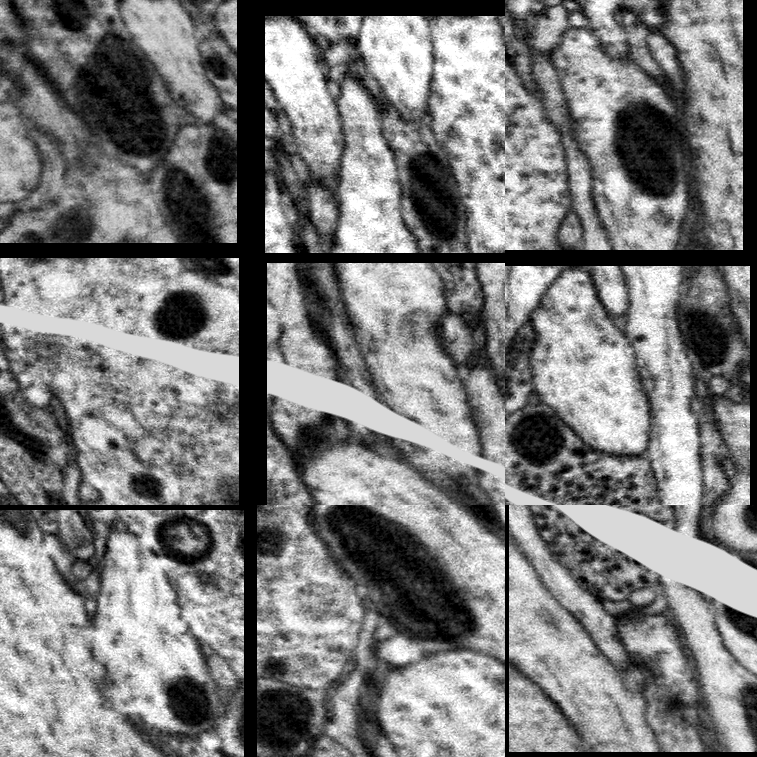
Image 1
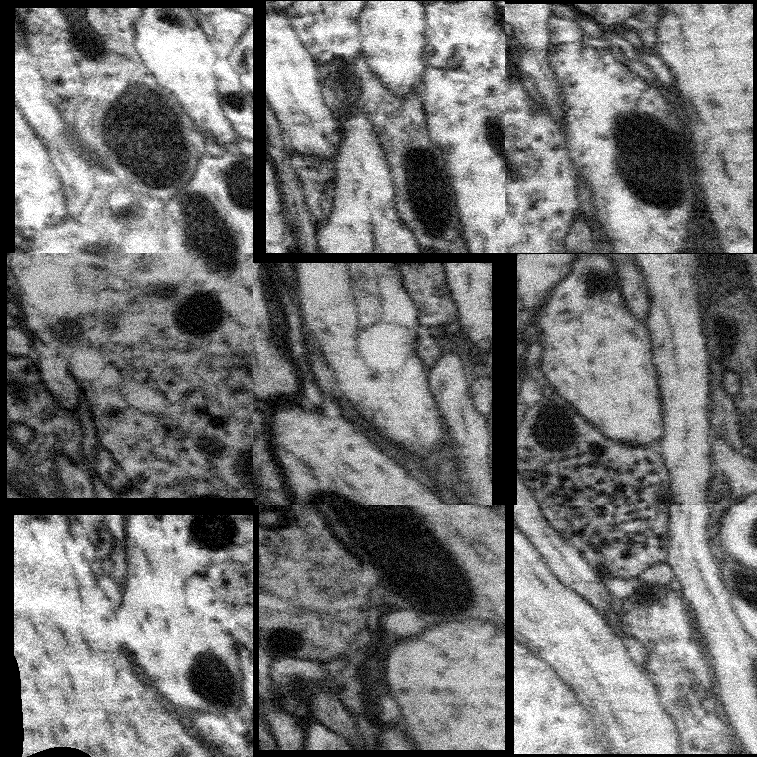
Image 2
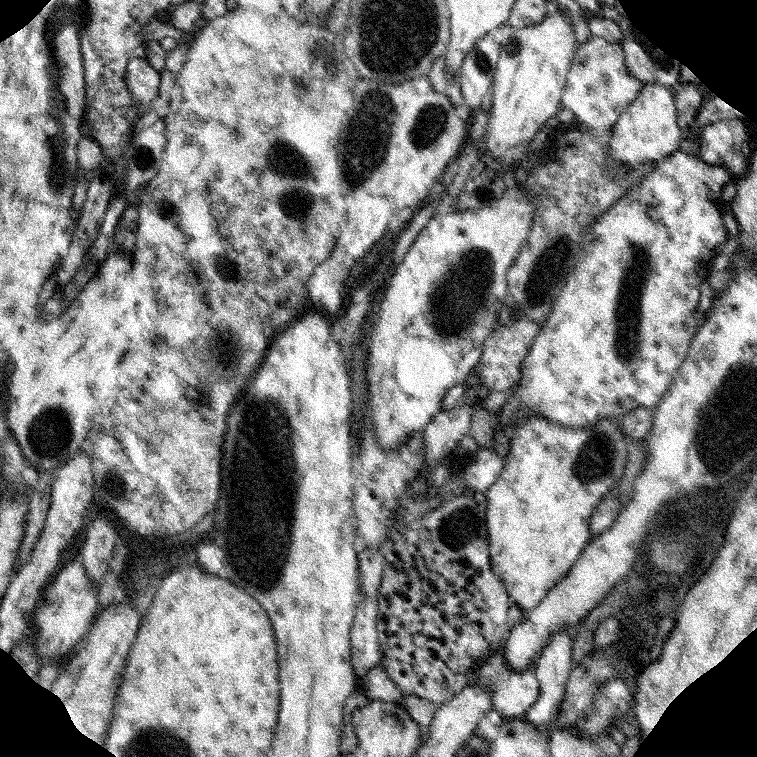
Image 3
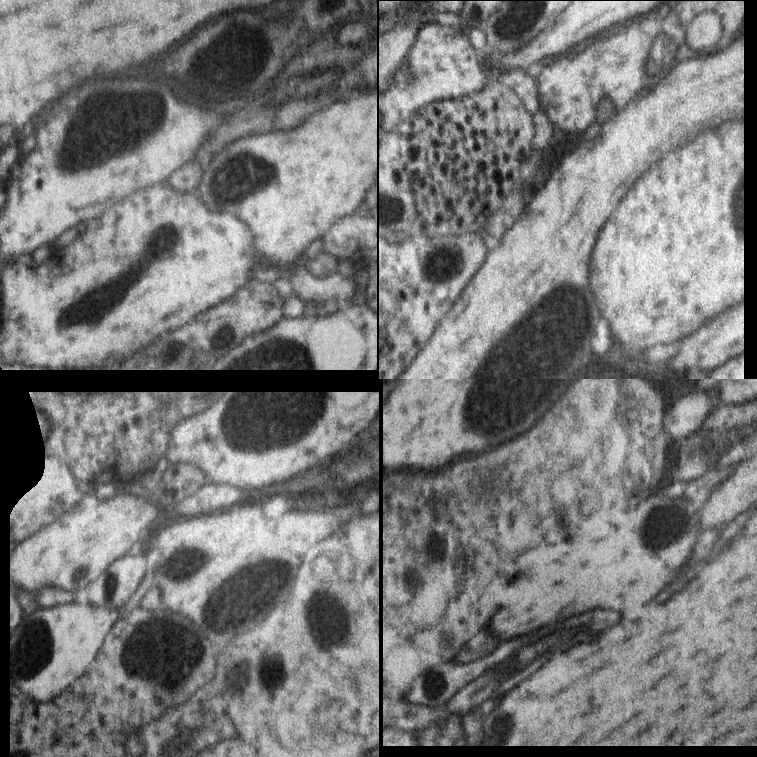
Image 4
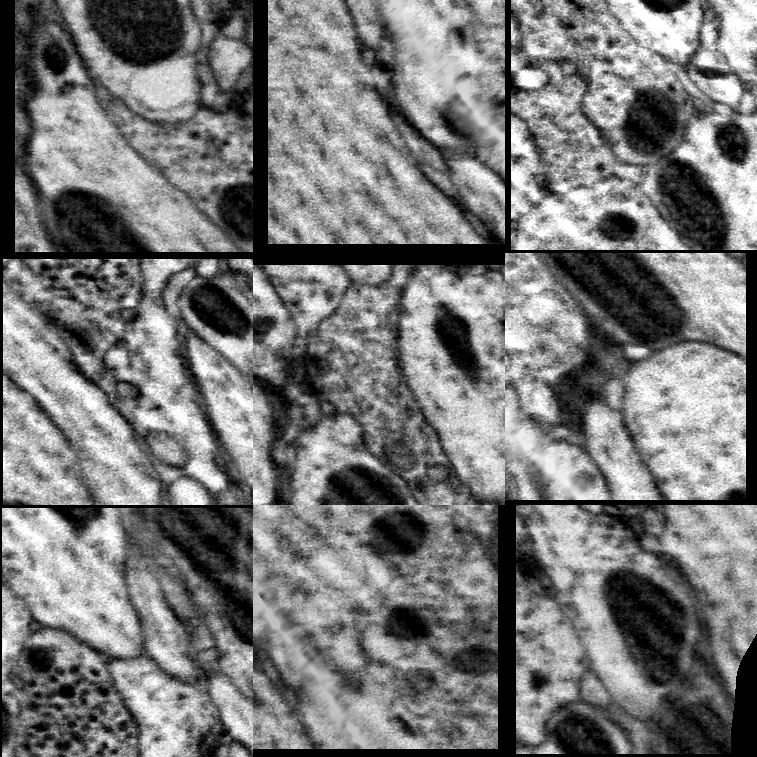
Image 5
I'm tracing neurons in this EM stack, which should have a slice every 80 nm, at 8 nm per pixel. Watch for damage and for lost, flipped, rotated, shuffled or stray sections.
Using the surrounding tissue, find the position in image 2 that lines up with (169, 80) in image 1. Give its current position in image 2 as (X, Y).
(191, 120)

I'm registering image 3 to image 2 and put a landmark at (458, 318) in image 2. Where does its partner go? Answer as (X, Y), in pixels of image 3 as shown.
(493, 399)

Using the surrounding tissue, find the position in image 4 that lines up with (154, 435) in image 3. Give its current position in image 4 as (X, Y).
(595, 458)

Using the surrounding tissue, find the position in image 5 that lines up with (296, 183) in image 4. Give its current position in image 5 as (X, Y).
(64, 567)

